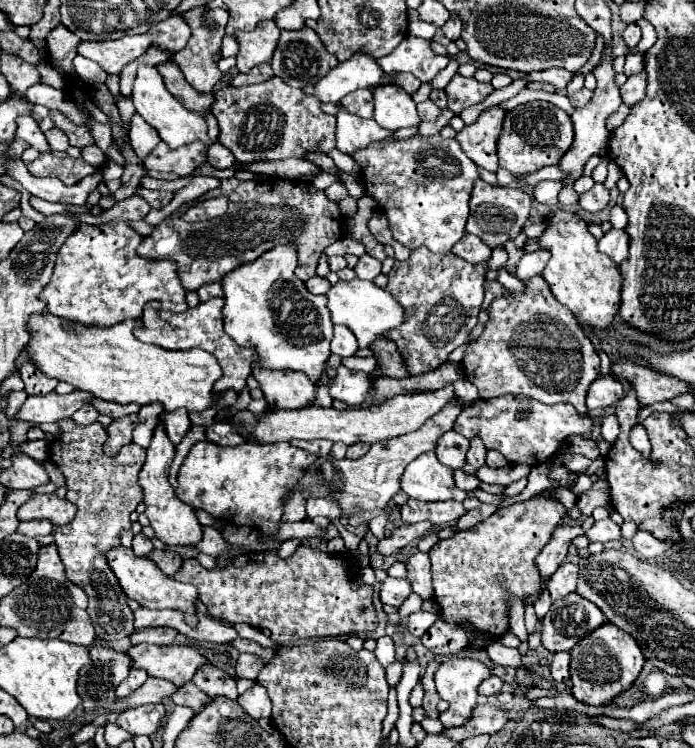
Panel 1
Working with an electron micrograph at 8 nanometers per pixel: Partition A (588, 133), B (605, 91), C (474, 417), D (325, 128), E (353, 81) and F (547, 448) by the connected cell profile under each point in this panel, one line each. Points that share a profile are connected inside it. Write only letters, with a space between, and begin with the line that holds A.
A B
C F
D
E

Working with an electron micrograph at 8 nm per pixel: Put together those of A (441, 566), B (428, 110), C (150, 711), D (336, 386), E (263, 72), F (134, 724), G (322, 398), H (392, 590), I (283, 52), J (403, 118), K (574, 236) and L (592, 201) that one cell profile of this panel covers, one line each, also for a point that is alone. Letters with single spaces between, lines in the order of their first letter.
A
B
C F
D
E
G
H
I
J
K
L

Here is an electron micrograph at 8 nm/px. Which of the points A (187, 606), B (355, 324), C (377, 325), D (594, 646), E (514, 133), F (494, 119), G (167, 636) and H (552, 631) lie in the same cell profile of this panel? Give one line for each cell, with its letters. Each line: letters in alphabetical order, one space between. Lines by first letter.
A
B C
D
E
F
G
H

